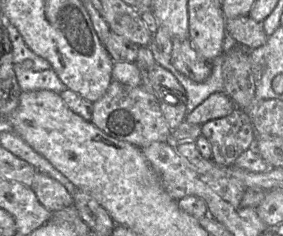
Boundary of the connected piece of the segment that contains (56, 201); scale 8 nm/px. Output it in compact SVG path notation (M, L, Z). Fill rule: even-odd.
M36 171L30 188L39 203L50 212L73 206L73 198L64 186L44 173Z

